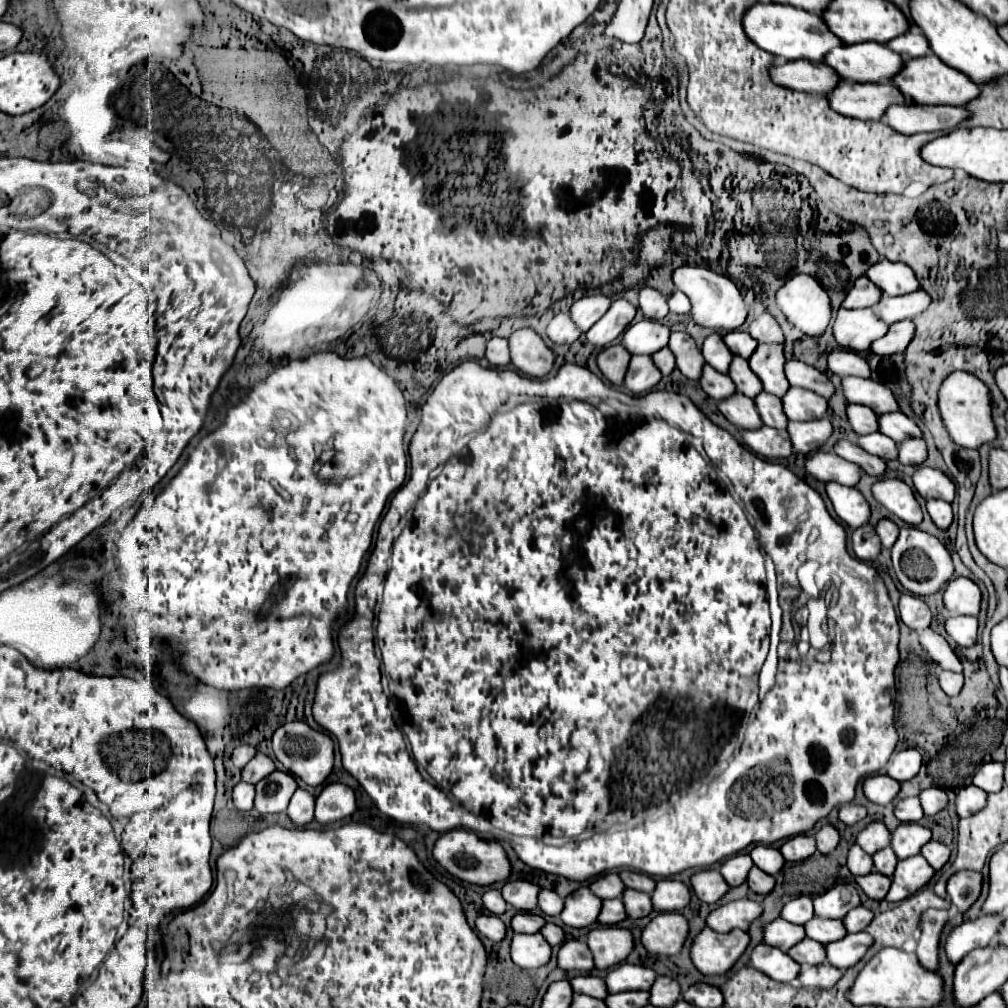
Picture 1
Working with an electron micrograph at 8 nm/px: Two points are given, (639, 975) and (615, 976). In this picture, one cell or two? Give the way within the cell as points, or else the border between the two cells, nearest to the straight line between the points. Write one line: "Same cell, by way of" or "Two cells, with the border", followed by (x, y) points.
Same cell, by way of (627, 974)

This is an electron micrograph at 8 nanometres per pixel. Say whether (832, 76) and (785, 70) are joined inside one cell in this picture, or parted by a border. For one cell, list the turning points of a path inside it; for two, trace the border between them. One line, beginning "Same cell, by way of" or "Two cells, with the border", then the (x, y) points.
Same cell, by way of (809, 78)

